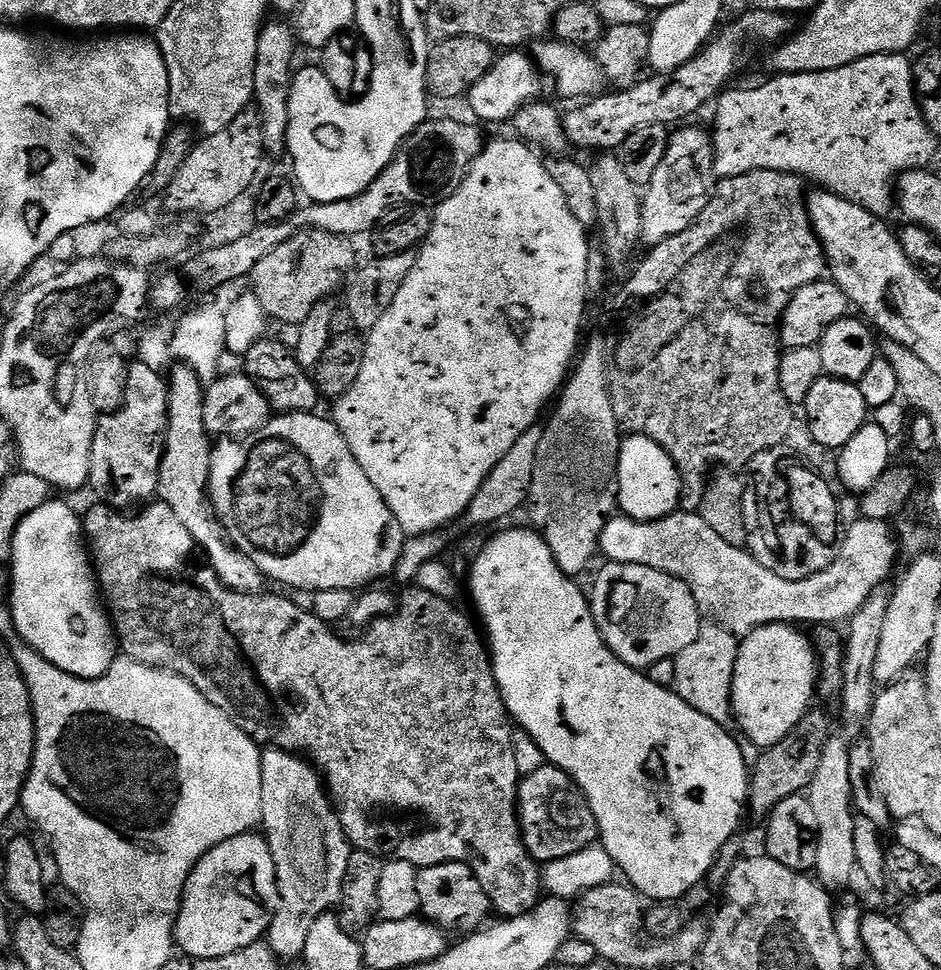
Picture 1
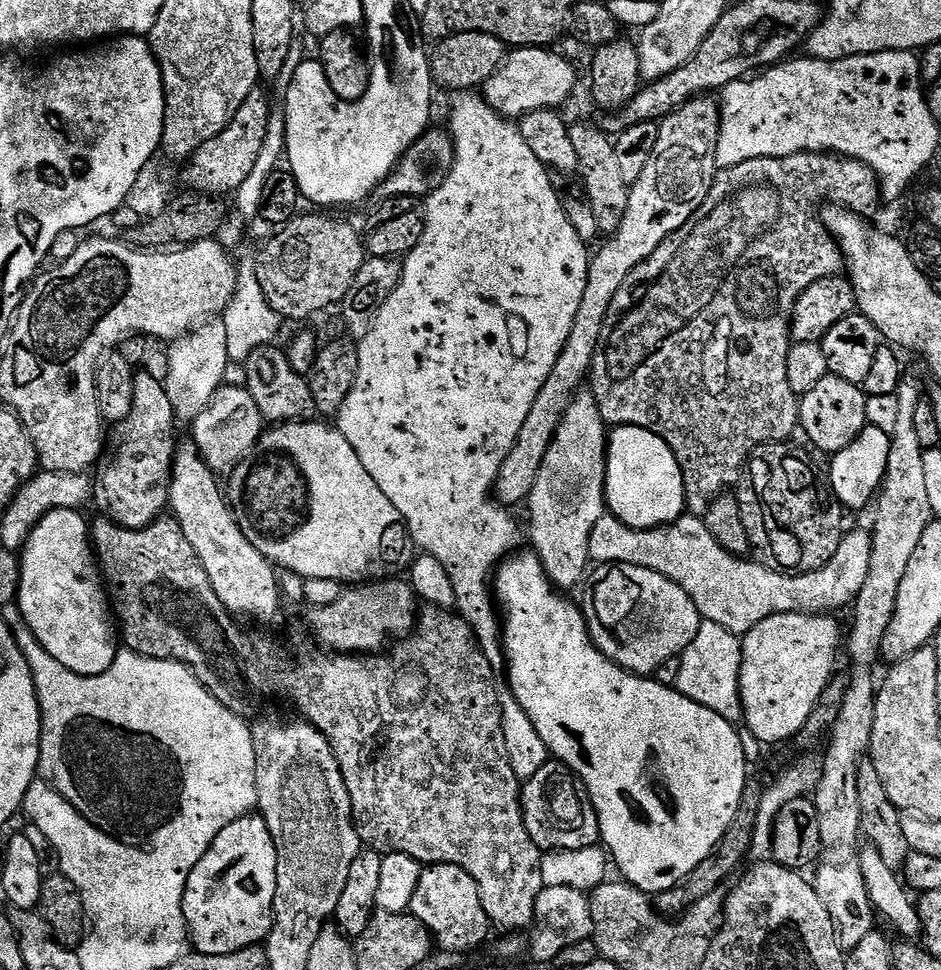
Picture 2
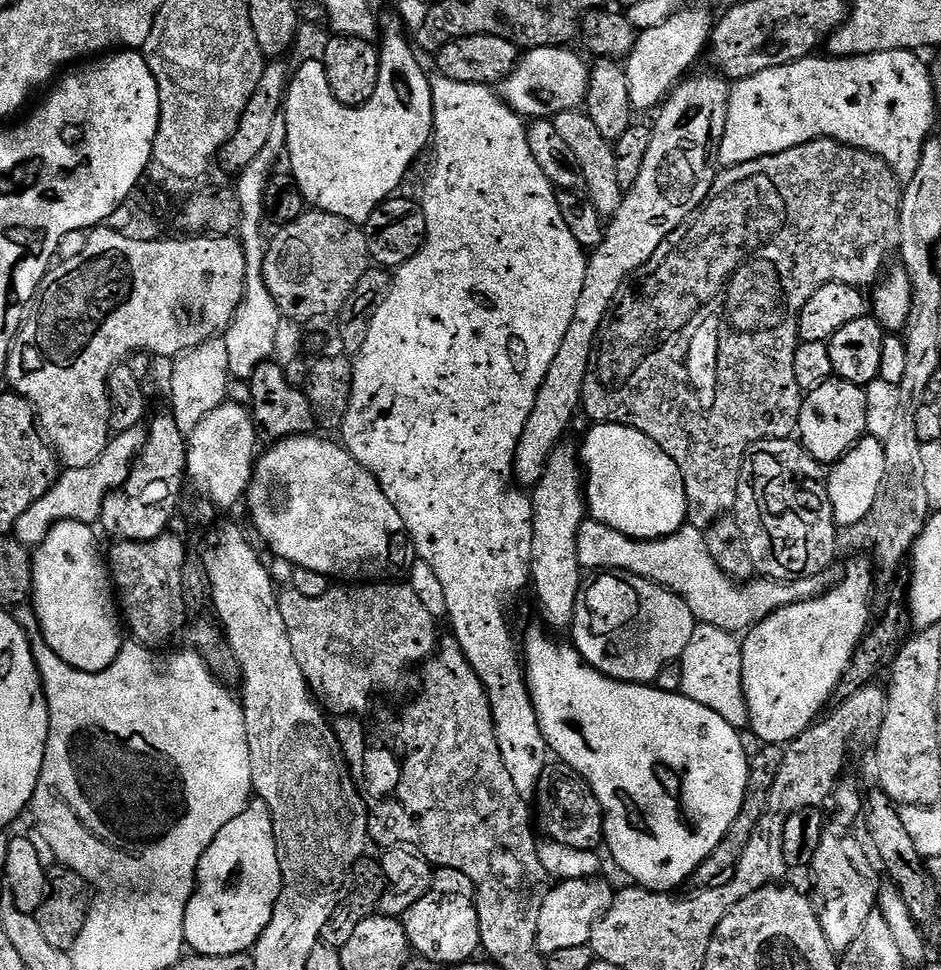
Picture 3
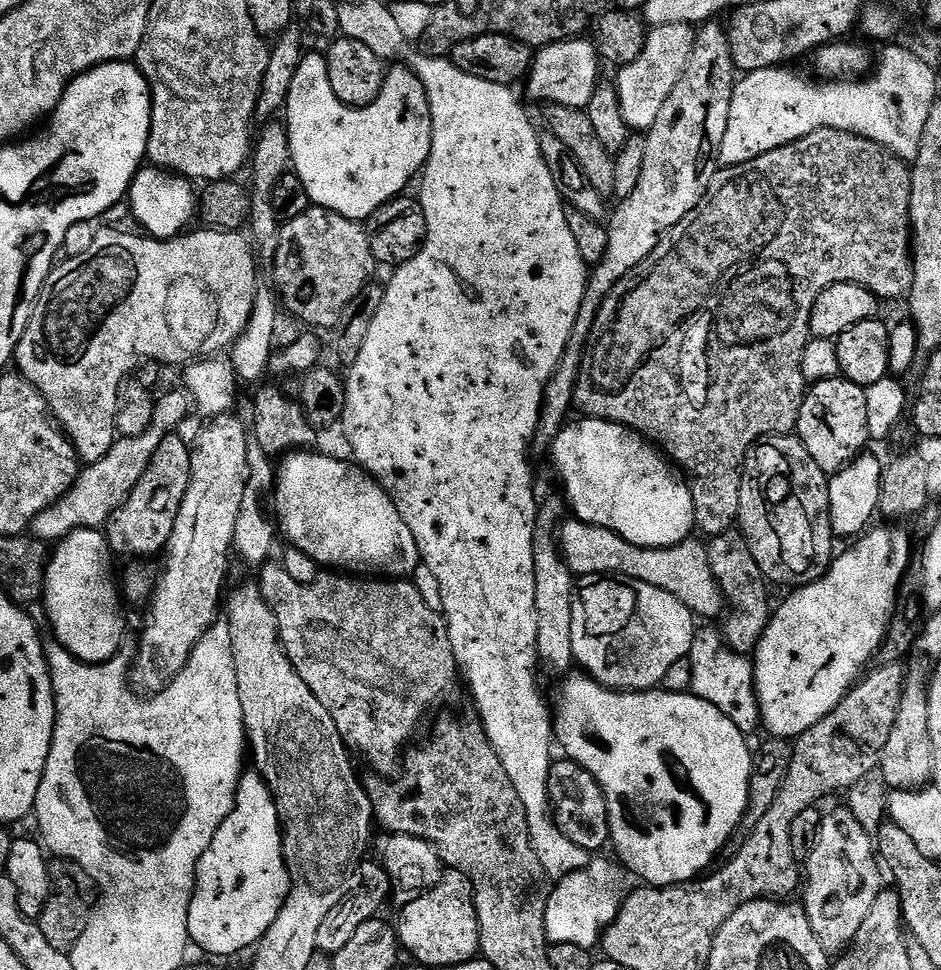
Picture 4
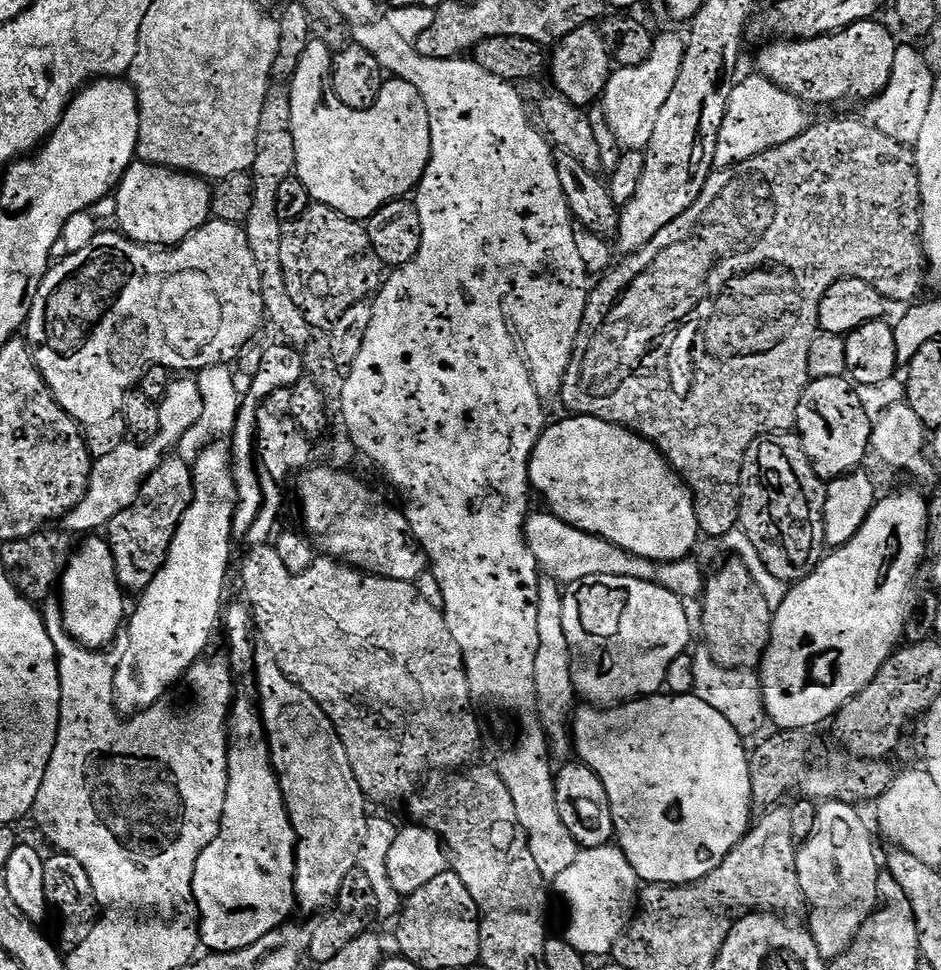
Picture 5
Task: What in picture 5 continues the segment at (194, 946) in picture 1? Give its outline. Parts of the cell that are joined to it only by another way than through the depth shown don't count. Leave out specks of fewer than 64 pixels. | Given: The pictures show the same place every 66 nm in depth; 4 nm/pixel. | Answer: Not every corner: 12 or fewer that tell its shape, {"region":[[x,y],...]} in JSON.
{"region":[[257,705],[228,725],[226,806],[192,893],[208,952],[298,908],[296,835]]}

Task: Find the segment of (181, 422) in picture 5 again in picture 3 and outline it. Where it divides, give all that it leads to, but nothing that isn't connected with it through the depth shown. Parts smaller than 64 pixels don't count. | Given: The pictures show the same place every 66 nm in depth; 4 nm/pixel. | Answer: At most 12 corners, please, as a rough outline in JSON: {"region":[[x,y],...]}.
{"region":[[147,427],[113,435],[98,462],[64,468],[14,538],[35,550],[58,522],[95,525],[123,489]]}

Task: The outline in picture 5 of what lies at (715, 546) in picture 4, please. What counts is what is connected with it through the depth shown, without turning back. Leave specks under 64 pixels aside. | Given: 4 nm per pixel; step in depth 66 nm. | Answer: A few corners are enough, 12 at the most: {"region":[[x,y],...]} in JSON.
{"region":[[738,558],[707,577],[703,643],[759,669],[774,610]]}

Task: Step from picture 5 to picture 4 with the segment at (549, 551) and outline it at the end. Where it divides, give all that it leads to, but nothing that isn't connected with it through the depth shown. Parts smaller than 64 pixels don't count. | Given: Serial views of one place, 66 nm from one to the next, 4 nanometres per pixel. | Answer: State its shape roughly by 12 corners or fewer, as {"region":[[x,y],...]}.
{"region":[[563,521],[573,577],[629,576],[674,594],[697,618],[724,595],[707,547],[689,538],[643,548],[605,528]]}

